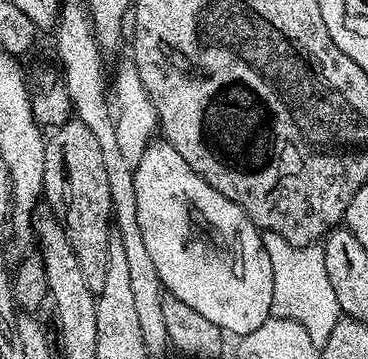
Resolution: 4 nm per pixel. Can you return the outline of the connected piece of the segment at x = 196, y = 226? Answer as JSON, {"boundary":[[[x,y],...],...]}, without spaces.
{"boundary":[[[157,143],[146,147],[143,158],[133,169],[133,177],[139,234],[143,234],[143,243],[155,262],[155,270],[159,270],[164,291],[179,298],[179,302],[187,302],[187,306],[203,314],[203,318],[215,322],[222,333],[234,332],[234,337],[240,338],[251,334],[251,330],[259,330],[273,310],[271,258],[261,241],[261,232],[234,200],[223,198],[215,186],[191,170],[175,146]]]}

